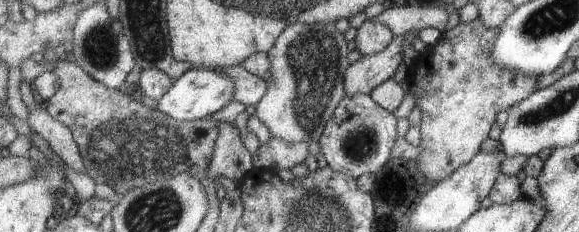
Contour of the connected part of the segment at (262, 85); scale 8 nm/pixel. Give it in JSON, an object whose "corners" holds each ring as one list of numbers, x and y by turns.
{"corners":[[241,65,222,69,226,71,237,84,237,92,233,100,241,102,245,106,257,105,269,91,269,82,254,73,248,72]]}

